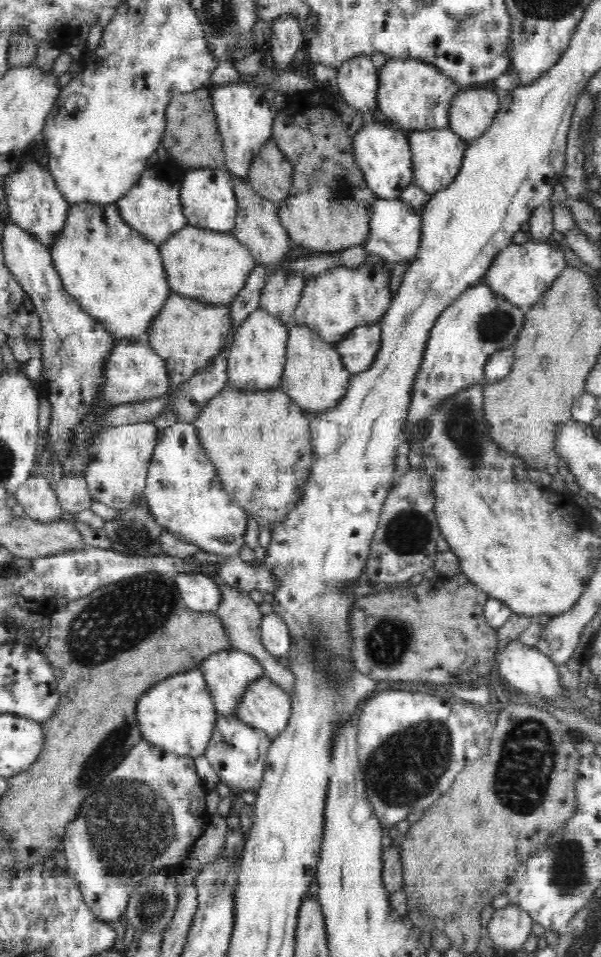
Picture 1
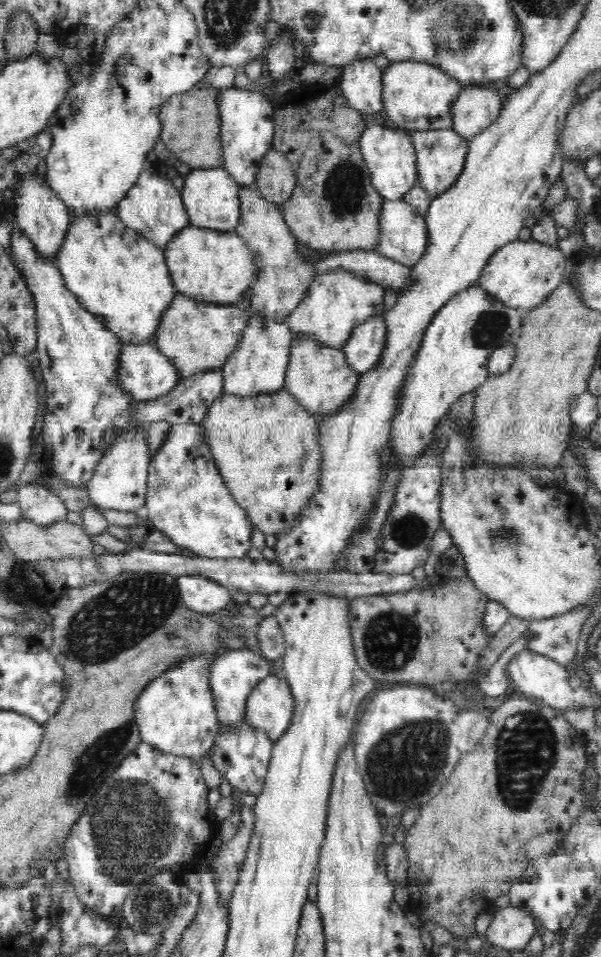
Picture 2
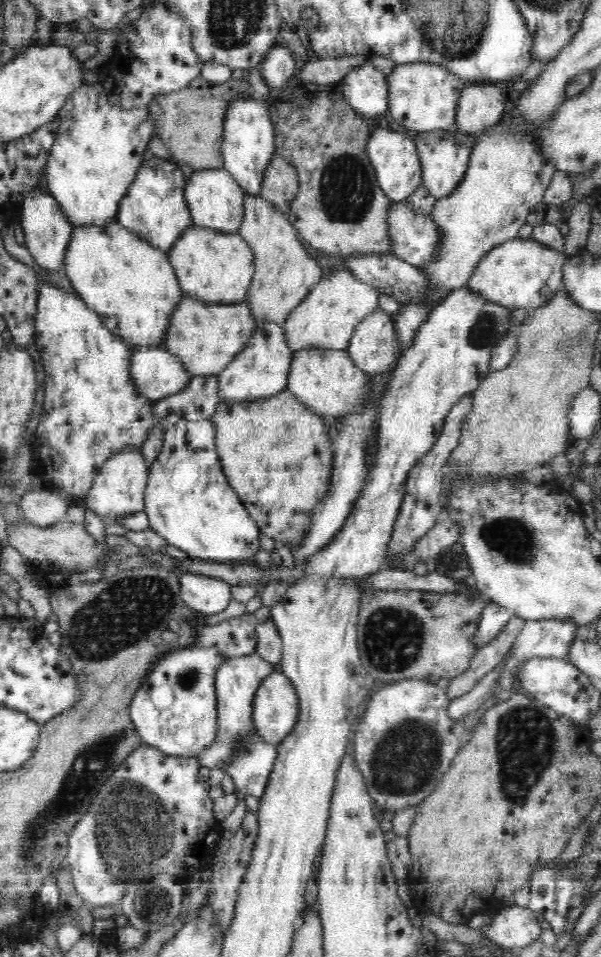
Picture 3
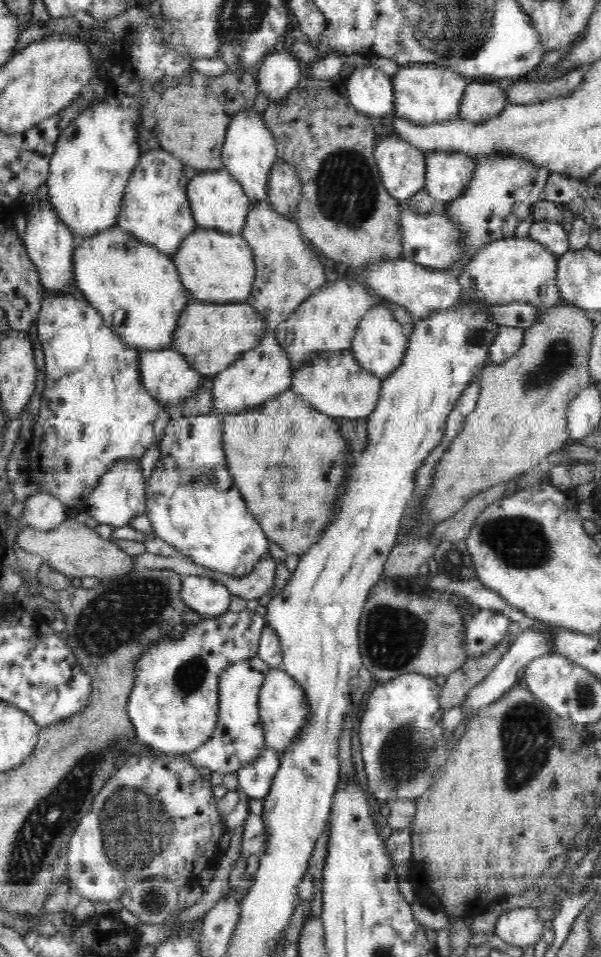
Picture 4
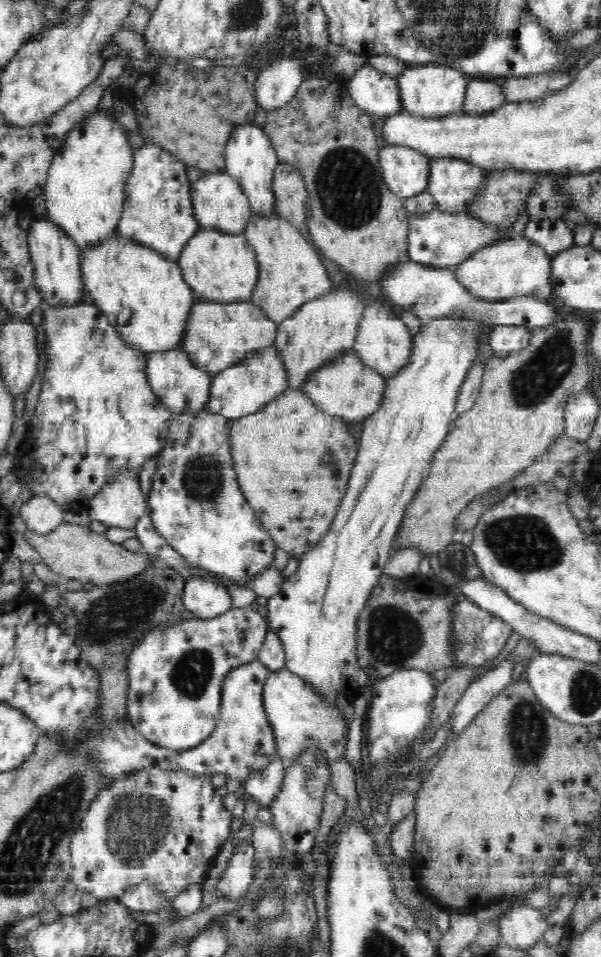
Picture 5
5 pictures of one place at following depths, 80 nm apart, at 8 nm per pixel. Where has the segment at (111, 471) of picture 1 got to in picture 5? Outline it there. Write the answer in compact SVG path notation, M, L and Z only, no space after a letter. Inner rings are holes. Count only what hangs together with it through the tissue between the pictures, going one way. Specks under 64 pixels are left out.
M138 475L117 478L90 499L86 512L92 521L107 524L109 527L134 529L140 516L146 512L146 494L140 487Z

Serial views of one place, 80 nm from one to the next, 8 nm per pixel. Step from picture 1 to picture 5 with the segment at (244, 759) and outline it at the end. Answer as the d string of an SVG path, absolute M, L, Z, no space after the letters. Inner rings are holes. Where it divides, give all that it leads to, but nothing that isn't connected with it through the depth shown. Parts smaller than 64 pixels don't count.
M277 756L268 766L252 774L246 782L242 782L242 795L258 801L262 806L272 806L278 794L282 792L285 767L282 758Z

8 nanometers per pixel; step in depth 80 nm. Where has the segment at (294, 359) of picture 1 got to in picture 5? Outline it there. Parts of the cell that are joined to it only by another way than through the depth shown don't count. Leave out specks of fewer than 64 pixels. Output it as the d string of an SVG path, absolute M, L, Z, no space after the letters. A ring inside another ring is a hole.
M352 351L330 360L324 367L314 372L304 388L300 388L324 412L346 419L351 424L364 422L378 410L384 400L386 378L364 364Z

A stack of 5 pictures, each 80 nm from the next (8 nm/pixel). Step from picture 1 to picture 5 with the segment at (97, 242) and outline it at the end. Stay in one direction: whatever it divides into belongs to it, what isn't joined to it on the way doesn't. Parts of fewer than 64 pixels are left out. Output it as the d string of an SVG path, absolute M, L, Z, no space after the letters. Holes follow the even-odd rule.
M118 233L100 246L80 251L82 274L85 276L84 287L87 294L91 296L93 304L110 318L120 337L128 345L148 354L169 351L182 346L189 312L197 297L193 295L193 289L189 287L176 261L168 260L154 249L139 245L134 240ZM122 308L131 310L131 316L126 324L119 325L116 318Z

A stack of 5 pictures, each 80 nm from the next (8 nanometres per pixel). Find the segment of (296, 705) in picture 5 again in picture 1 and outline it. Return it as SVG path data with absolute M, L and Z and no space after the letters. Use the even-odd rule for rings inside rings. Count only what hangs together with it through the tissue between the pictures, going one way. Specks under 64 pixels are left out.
M263 677L245 693L238 707L237 720L263 730L274 740L289 724L292 699L286 690Z

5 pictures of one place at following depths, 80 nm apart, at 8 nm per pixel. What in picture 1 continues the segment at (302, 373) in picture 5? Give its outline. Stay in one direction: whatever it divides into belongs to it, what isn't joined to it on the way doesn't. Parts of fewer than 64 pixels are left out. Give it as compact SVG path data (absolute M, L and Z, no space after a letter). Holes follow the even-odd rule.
M369 255L368 262L358 268L336 266L309 277L289 323L304 326L314 331L324 343L334 345L346 339L354 328L379 322L392 302L391 271L385 268L387 262L380 256Z

